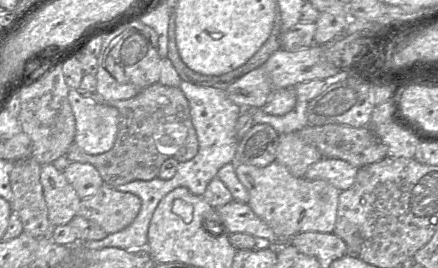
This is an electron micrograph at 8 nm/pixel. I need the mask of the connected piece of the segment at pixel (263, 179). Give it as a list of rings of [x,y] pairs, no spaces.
[[[277,161],[265,167],[236,164],[235,173],[249,193],[249,207],[274,231],[279,239],[291,240],[296,234],[310,231],[334,233],[341,191],[331,183],[324,180],[295,177]]]

